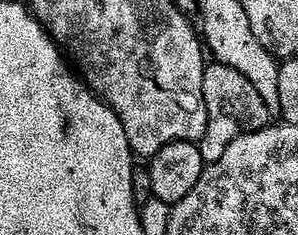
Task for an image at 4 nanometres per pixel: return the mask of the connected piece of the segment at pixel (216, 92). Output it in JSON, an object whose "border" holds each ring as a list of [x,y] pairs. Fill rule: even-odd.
{"border":[[[221,64],[207,65],[202,72],[202,95],[206,98],[208,125],[206,136],[201,139],[202,157],[207,163],[218,162],[227,146],[243,132],[264,130],[271,125],[270,110],[265,106],[263,95],[255,90],[236,68]]]}

